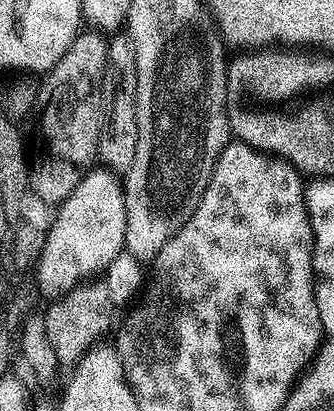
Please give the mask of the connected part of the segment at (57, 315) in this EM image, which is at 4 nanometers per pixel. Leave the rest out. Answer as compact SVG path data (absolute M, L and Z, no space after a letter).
M92 277L80 282L64 295L53 298L48 308L42 311L46 325L46 337L56 354L57 364L75 365L86 352L95 346L112 323L114 305L110 301L110 289L103 278Z

